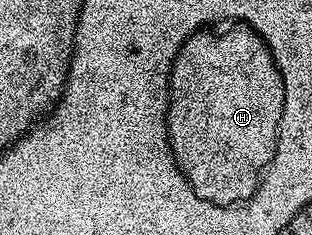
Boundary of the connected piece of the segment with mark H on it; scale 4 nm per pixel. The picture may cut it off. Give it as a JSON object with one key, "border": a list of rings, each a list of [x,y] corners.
{"border":[[[244,23],[234,24],[232,27],[225,27],[222,33],[217,31],[198,31],[192,33],[184,43],[181,50],[177,52],[177,58],[173,61],[173,66],[169,72],[169,100],[167,102],[167,124],[169,126],[169,144],[173,150],[173,157],[177,161],[177,166],[181,169],[181,174],[187,179],[187,183],[203,199],[212,205],[223,205],[232,207],[238,203],[244,203],[257,192],[257,183],[261,180],[262,173],[268,169],[271,159],[277,150],[279,140],[279,130],[283,125],[285,116],[285,88],[279,67],[273,58],[273,52],[267,47],[267,43],[255,30],[249,28]]]}

